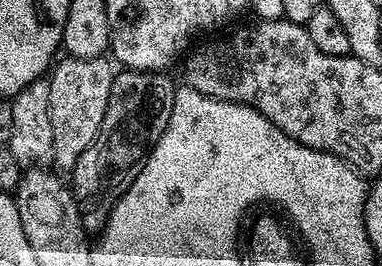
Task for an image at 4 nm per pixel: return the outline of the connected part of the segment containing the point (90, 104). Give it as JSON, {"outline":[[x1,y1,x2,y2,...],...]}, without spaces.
{"outline":[[66,56,63,59,63,62,59,61,48,74,50,83,48,108,52,108,53,165,59,171,70,172,73,171,76,160,80,160,80,152,84,152,92,145,100,132,100,124,104,124,104,112,108,112,108,100,112,96,116,70,106,63,105,57]]}

